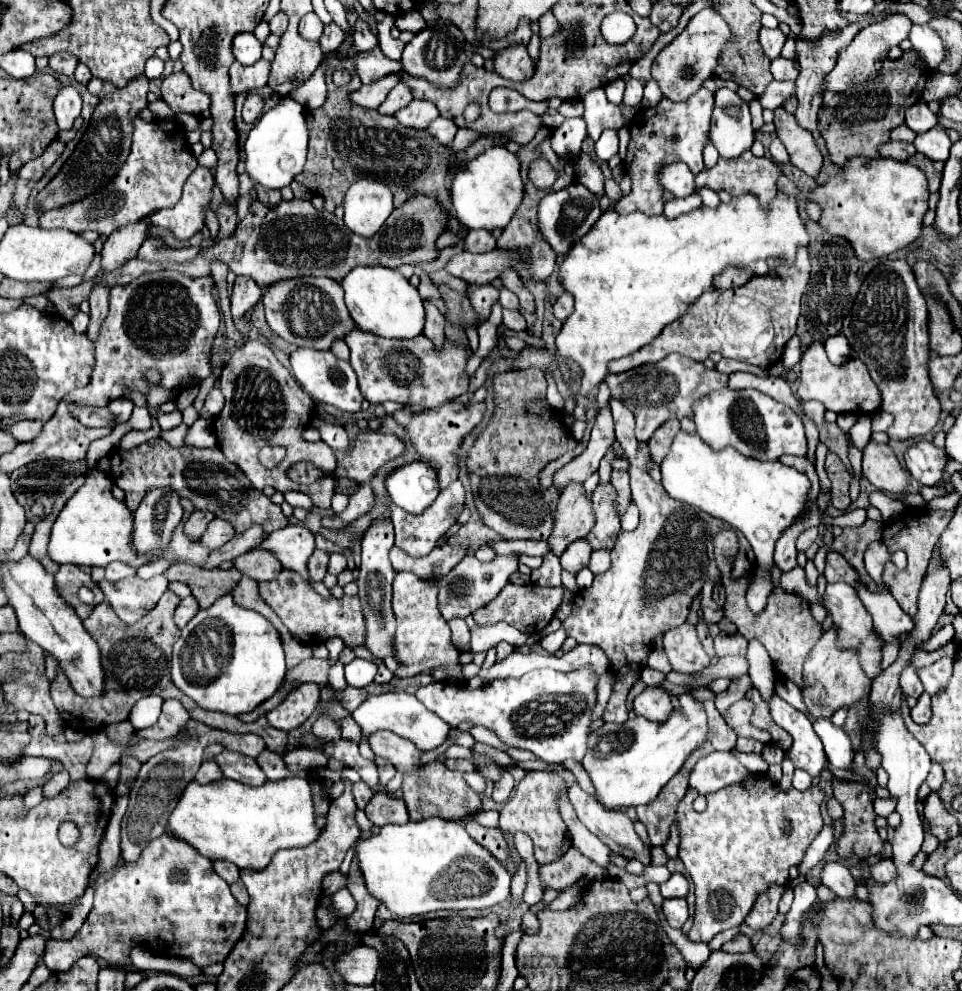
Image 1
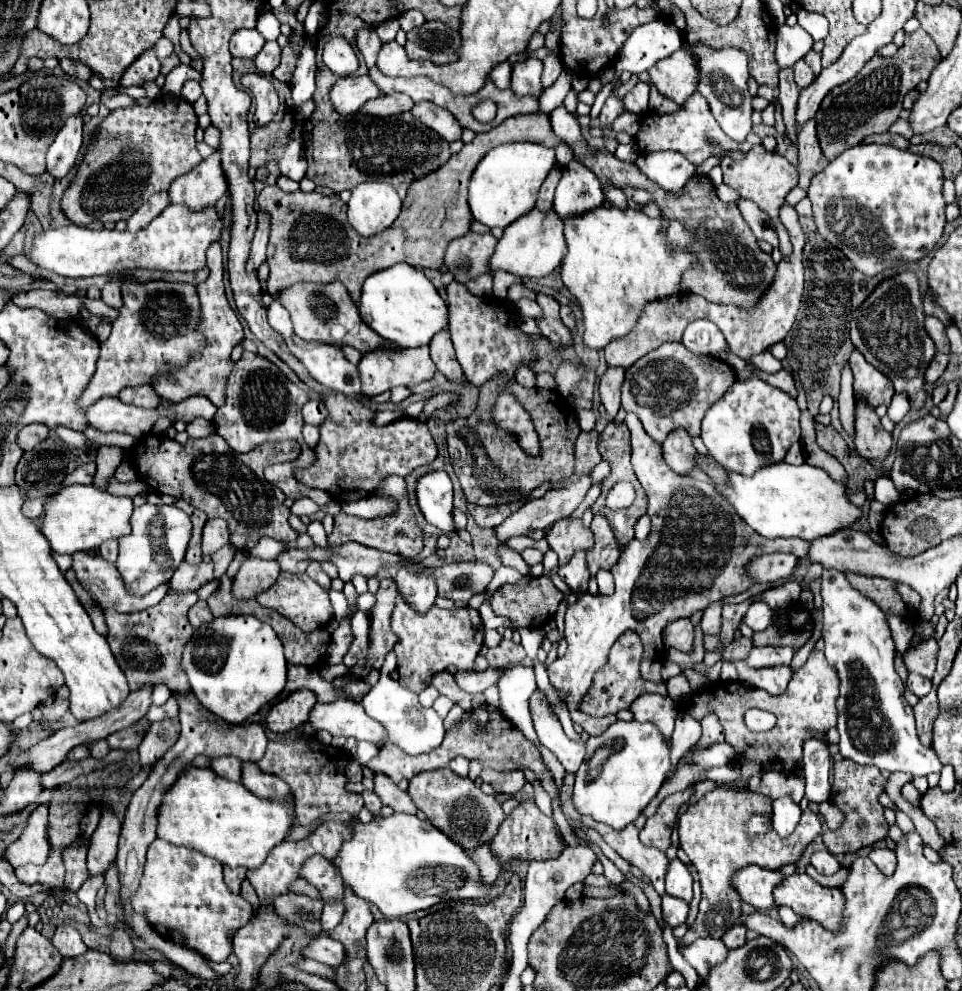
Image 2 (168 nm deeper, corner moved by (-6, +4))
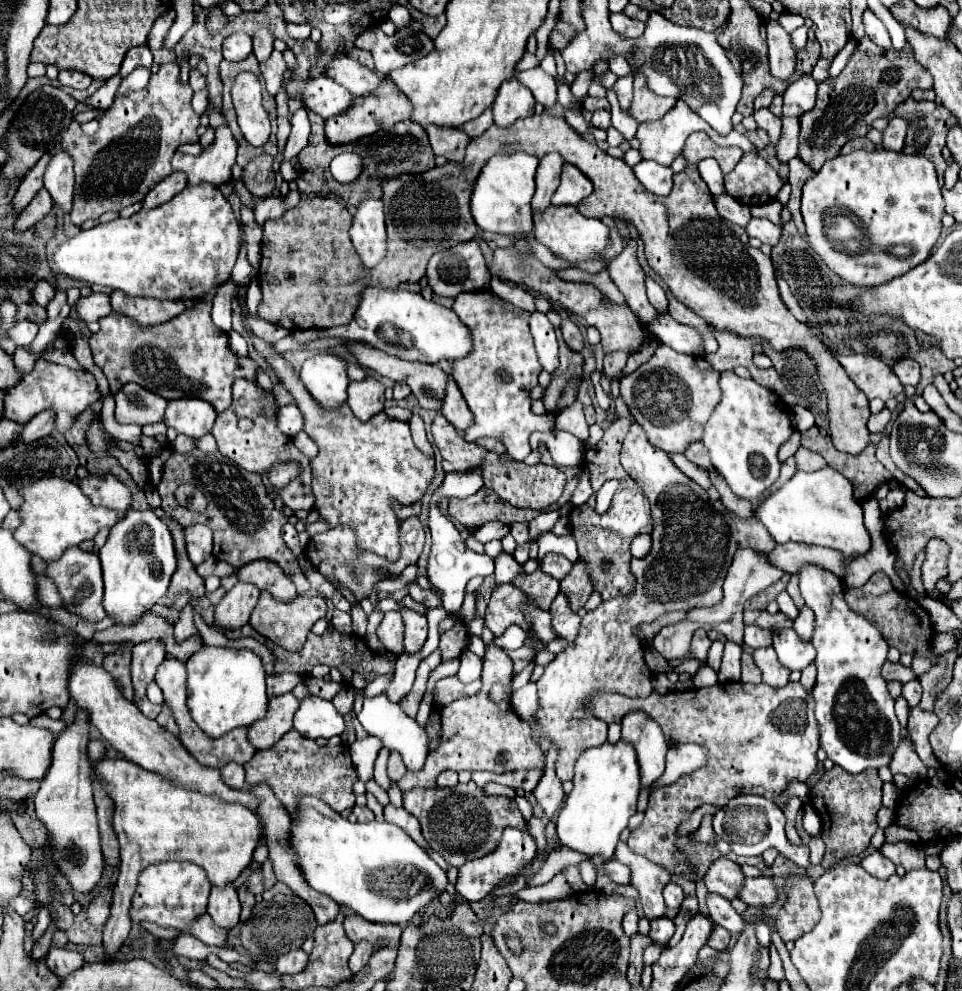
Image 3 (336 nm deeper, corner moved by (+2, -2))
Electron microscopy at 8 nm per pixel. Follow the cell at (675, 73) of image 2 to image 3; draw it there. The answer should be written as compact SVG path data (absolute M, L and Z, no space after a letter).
M636 74L634 98L632 98L632 104L626 112L638 124L644 124L644 122L650 122L650 120L660 120L674 106L674 102L676 102L676 98L662 98L662 96L656 96L654 92L650 92L644 76Z

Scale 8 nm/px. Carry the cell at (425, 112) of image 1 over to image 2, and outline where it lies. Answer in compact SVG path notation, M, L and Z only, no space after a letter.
M418 102L410 112L414 112L414 118L418 118L422 124L436 130L446 142L460 140L462 128L448 110L436 106L432 102Z

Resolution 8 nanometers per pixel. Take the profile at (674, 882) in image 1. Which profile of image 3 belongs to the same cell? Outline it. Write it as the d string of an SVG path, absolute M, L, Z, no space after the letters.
M668 882L664 888L664 900L668 908L680 908L682 900L684 900L684 892L676 882Z

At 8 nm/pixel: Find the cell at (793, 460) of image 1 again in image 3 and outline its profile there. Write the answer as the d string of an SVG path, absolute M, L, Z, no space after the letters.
M794 432L790 440L786 440L786 444L782 444L782 448L778 450L778 460L786 462L786 458L790 458L798 448L800 448L800 434Z

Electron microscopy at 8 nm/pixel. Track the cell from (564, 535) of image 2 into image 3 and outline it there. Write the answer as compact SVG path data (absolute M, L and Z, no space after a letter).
M546 554L540 562L540 570L556 580L562 580L570 572L570 568L572 568L572 562L560 554Z

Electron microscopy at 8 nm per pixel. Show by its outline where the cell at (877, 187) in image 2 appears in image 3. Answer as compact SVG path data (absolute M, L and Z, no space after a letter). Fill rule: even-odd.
M854 150L846 156L826 160L822 170L804 184L802 216L810 246L828 264L828 268L854 286L872 288L906 274L910 268L922 264L922 260L930 256L942 232L944 198L934 164L928 158L890 150ZM898 244L910 246L912 254L896 256L894 248Z

